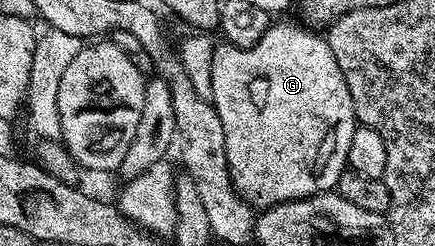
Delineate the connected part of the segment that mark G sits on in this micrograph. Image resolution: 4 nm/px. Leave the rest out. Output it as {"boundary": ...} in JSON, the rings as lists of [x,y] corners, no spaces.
{"boundary":[[[270,23],[263,38],[250,48],[236,48],[234,44],[218,43],[213,50],[211,64],[211,103],[219,114],[219,122],[223,122],[223,138],[227,142],[227,166],[233,179],[237,195],[245,199],[254,209],[264,210],[284,200],[302,200],[320,192],[331,192],[336,189],[339,178],[347,170],[347,149],[351,147],[351,134],[358,128],[357,115],[353,113],[351,94],[347,90],[347,82],[339,70],[339,62],[329,49],[329,41],[324,35],[297,24]]]}

